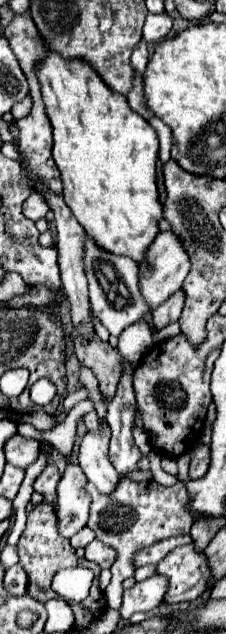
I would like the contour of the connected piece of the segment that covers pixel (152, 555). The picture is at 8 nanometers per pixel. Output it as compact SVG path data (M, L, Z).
M176 536L176 538L168 538L168 540L162 540L158 544L152 544L148 548L142 548L138 552L138 566L144 566L144 564L158 564L166 554L168 550L176 548L176 546L182 546L182 544L190 544L190 536Z

